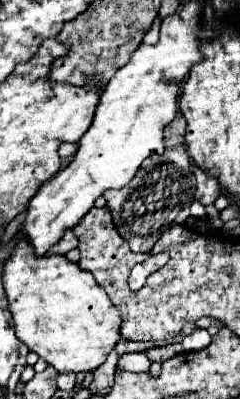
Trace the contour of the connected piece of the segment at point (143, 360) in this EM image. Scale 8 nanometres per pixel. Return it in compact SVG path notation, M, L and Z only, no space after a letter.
M126 353L118 361L118 369L130 373L142 373L150 369L150 359L144 353Z

